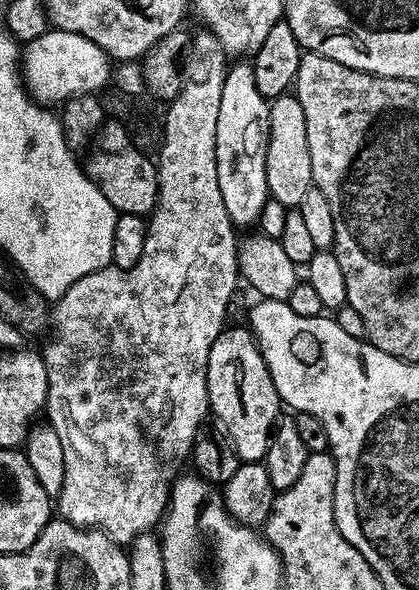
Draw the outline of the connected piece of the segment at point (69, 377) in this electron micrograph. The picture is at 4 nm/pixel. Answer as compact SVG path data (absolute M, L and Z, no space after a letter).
M198 30L191 35L188 54L184 58L182 71L182 89L180 94L169 101L166 112L166 137L163 138L162 153L156 156L158 170L158 204L148 220L144 254L140 262L131 268L107 266L84 274L80 282L72 282L59 300L52 304L52 331L46 348L41 349L42 357L48 370L48 398L44 409L45 419L60 438L64 446L64 486L56 498L56 512L59 517L72 522L78 528L92 528L102 532L109 540L123 546L129 546L137 536L149 533L150 528L161 521L170 498L168 480L162 477L158 469L158 456L150 449L146 436L151 436L158 443L158 452L162 456L183 456L189 453L194 439L210 412L208 398L208 350L212 342L222 333L226 320L226 307L234 296L234 287L240 284L238 271L239 237L234 237L234 223L240 226L257 223L260 210L270 198L267 190L267 135L270 133L270 108L267 97L256 90L254 67L244 60L234 65L226 74L228 57L224 46L216 34Z

